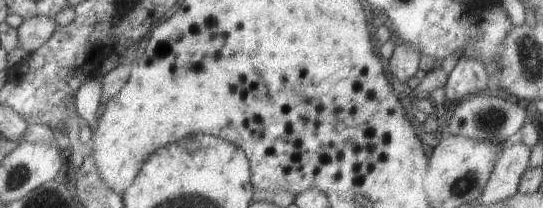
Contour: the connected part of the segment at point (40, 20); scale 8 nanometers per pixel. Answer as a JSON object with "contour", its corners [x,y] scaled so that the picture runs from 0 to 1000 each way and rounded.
{"contour":[[[63,77],[44,91],[33,139],[37,231],[52,260],[70,245],[99,173],[103,144],[107,144],[107,115],[99,87]]]}

